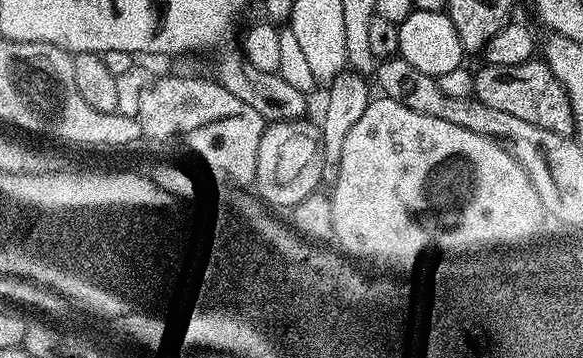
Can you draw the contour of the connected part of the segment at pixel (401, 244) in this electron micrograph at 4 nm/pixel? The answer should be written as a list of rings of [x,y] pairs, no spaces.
[[[384,95],[369,101],[365,107],[365,114],[354,123],[353,128],[346,135],[341,151],[340,174],[335,188],[329,192],[329,199],[334,243],[352,261],[364,260],[367,264],[376,264],[374,266],[376,269],[394,270],[396,273],[406,273],[410,262],[422,251],[443,253],[445,250],[457,248],[462,254],[476,254],[475,252],[481,251],[482,248],[502,249],[504,246],[526,245],[534,241],[531,239],[538,234],[539,227],[542,226],[543,220],[545,221],[543,203],[537,198],[537,190],[533,182],[529,182],[529,174],[525,174],[525,170],[503,149],[500,141],[490,140],[481,134],[473,134],[473,130],[453,126],[453,122],[445,122],[441,118],[429,118],[429,114],[417,114],[417,110],[408,110],[406,106],[401,106],[401,102],[393,102]]]

